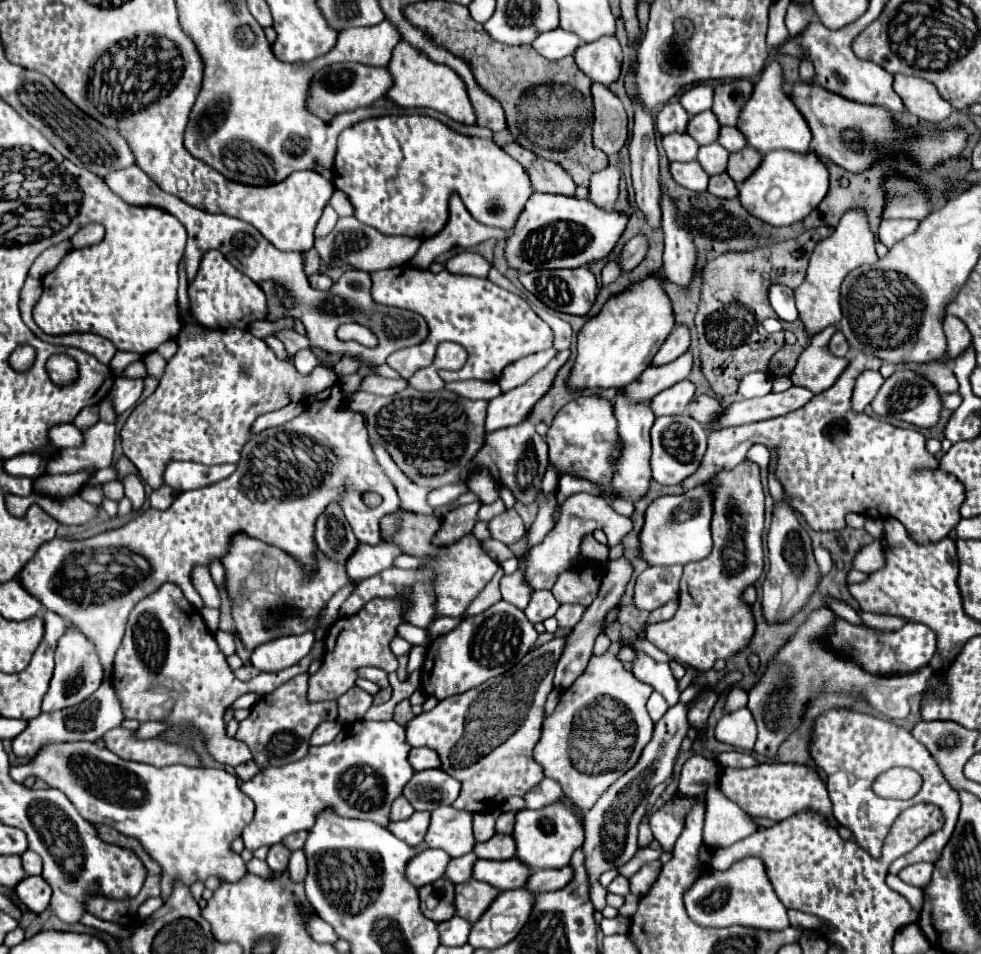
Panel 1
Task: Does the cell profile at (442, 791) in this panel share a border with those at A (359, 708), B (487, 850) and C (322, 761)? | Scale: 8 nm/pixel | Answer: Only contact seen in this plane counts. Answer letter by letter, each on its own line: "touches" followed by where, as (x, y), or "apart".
A: apart
B: apart
C: touches (407, 782)

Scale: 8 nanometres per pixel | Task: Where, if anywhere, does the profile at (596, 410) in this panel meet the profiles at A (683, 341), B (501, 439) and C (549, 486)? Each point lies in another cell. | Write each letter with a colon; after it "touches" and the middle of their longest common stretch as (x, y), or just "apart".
A: apart
B: touches (547, 451)
C: touches (556, 470)

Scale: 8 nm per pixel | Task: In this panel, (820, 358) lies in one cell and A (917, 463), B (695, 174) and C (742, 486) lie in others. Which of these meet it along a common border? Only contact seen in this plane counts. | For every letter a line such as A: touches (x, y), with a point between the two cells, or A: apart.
A: touches (837, 378)
B: apart
C: apart

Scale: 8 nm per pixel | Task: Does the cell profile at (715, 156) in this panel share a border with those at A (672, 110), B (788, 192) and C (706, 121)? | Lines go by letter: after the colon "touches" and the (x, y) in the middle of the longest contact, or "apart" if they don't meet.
A: apart
B: apart
C: touches (709, 143)

